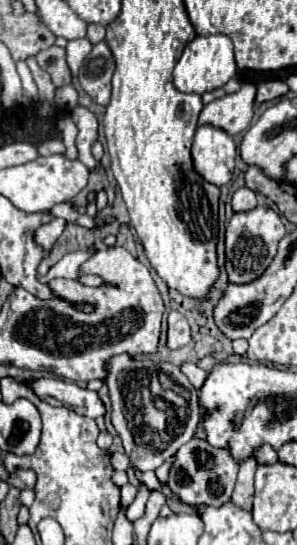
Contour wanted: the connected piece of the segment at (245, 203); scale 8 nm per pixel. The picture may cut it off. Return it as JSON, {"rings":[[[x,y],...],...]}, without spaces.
{"rings":[[[238,189],[232,195],[232,209],[234,211],[250,211],[256,207],[256,193],[250,189]]]}

